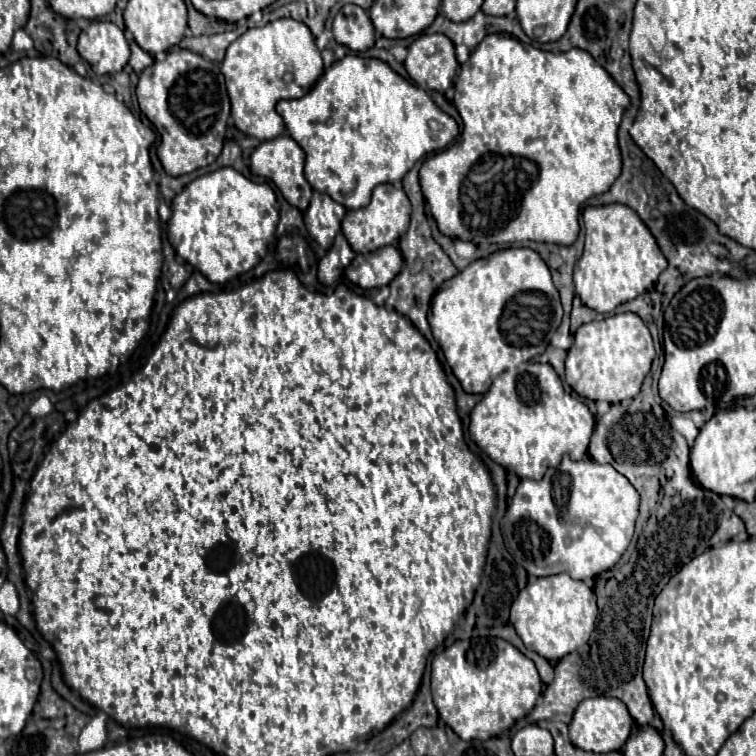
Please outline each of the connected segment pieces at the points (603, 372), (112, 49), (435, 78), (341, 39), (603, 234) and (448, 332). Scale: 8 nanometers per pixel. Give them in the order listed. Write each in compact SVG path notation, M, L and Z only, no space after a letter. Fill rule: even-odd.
M633 312L615 314L605 320L579 326L575 342L567 352L565 380L583 398L621 402L639 394L654 357L653 339L645 322Z
M107 20L91 22L79 34L77 50L91 64L95 74L121 72L129 60L129 44L123 30Z
M421 34L409 46L405 68L417 86L445 92L459 68L453 42L445 34Z
M345 4L335 16L333 36L339 44L349 46L357 52L365 52L373 46L375 28L369 20L369 14L363 8L355 4Z
M625 204L587 206L583 210L583 222L585 250L575 266L573 280L577 296L585 306L605 314L655 286L659 274L667 268L667 258L633 208Z
M505 248L471 262L463 272L445 280L433 296L427 318L433 338L439 342L463 390L469 394L485 394L501 372L545 352L551 334L561 324L563 308L543 258L531 248Z

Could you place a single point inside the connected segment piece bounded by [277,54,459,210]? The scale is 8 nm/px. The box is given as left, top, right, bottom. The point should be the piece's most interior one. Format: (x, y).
(361, 124)

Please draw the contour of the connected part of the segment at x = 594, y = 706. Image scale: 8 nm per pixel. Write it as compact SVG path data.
M597 696L597 698L587 698L583 700L575 714L573 714L573 722L569 724L569 738L571 742L587 752L613 752L613 750L621 750L625 740L631 734L633 728L633 718L627 710L627 706L617 700L617 698L607 698L607 696Z

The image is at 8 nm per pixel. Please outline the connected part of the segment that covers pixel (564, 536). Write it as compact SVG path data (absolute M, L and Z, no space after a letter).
M567 456L557 468L549 468L543 480L521 480L517 492L503 516L503 538L507 550L521 562L531 576L551 576L567 572L575 580L589 582L603 570L613 568L627 550L639 510L639 492L633 484L609 464L597 464L591 458L573 462Z

